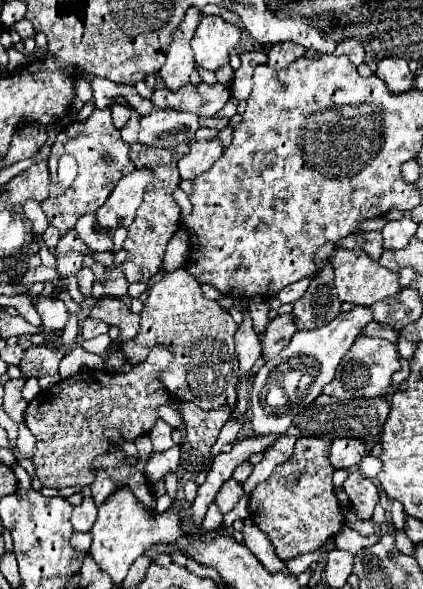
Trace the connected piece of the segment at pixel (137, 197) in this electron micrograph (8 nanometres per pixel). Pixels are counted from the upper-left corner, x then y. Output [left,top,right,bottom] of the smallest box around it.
[97,168,151,228]

